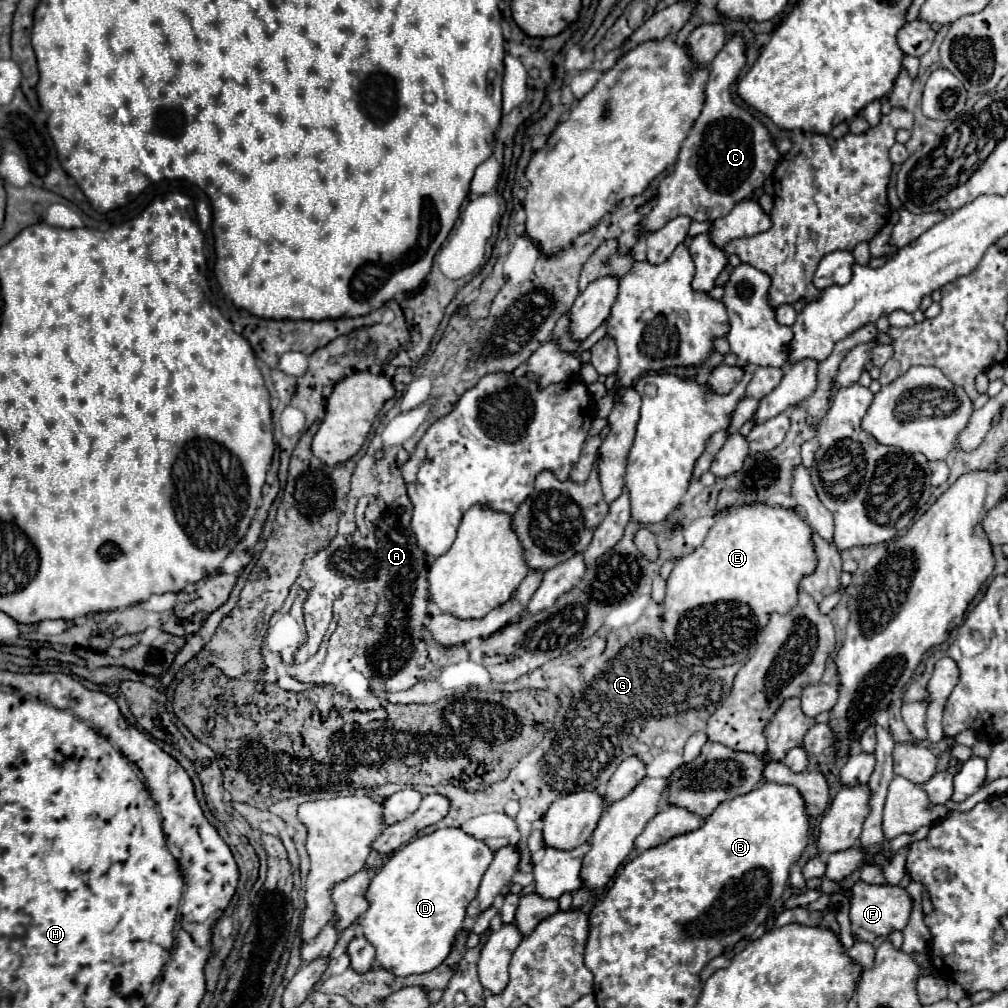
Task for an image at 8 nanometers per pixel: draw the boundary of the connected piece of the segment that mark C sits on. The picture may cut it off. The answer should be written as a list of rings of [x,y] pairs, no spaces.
[[[734,34],[710,64],[704,110],[684,140],[672,174],[658,186],[658,204],[644,216],[646,230],[658,230],[680,214],[692,220],[722,218],[736,202],[750,198],[754,188],[762,186],[764,178],[774,172],[780,152],[774,148],[768,128],[744,106],[732,102],[732,84],[744,66],[746,40],[742,34]]]

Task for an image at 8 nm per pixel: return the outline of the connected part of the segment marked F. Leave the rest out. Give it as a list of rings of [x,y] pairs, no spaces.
[[[856,882],[852,886],[852,898],[850,898],[850,920],[852,920],[852,934],[858,940],[864,942],[874,942],[878,936],[888,936],[896,930],[904,930],[910,914],[914,900],[910,894],[900,888],[900,886],[870,886],[866,882]]]

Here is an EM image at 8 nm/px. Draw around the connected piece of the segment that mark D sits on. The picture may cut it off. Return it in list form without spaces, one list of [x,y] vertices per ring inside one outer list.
[[[438,828],[432,834],[414,838],[406,846],[398,848],[372,878],[366,892],[370,908],[360,918],[364,936],[374,944],[376,960],[382,964],[382,968],[394,972],[396,976],[424,974],[438,968],[452,952],[466,918],[466,908],[476,898],[480,880],[492,860],[494,852],[482,840],[476,840],[462,828]]]

